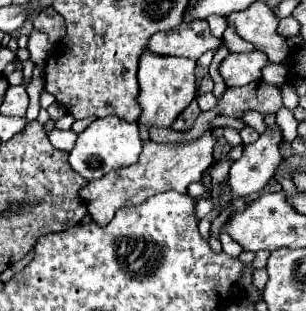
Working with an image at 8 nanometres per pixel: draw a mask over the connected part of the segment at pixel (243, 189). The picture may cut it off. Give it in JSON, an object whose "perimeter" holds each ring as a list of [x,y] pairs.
{"perimeter":[[[268,129],[256,143],[244,147],[244,155],[230,167],[228,181],[232,187],[232,199],[258,193],[276,175],[276,169],[282,163],[282,155],[278,149],[280,139],[280,129]]]}

